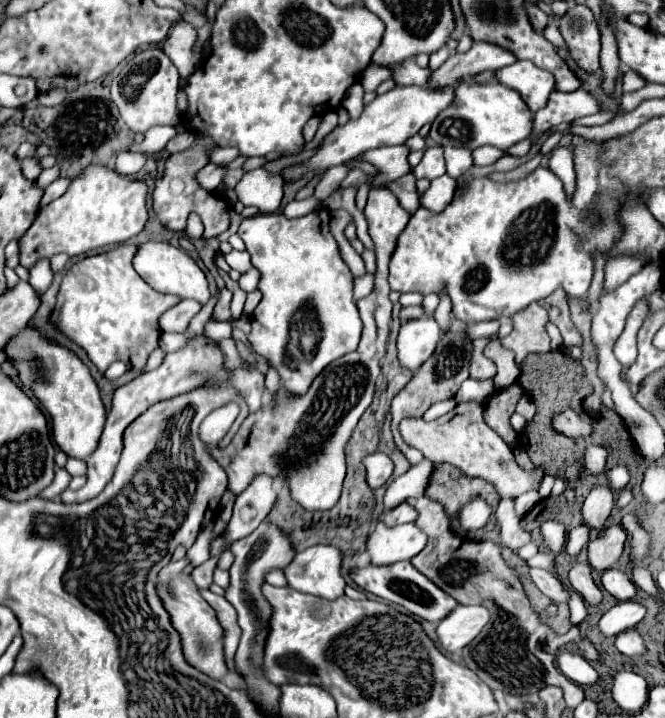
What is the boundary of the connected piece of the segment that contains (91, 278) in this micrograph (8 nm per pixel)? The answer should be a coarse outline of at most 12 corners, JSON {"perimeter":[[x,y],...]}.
{"perimeter":[[136,244],[66,272],[52,322],[100,372],[140,370],[180,302],[132,266]]}

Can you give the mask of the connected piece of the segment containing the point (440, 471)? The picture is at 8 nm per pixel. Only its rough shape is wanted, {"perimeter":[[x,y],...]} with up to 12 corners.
{"perimeter":[[436,464],[426,496],[440,502],[452,520],[474,498],[496,508],[496,490],[466,478],[450,464]]}

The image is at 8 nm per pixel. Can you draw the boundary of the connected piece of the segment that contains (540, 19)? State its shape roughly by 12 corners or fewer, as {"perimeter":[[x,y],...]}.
{"perimeter":[[528,6],[530,18],[536,32],[548,24],[548,14],[538,6]]}

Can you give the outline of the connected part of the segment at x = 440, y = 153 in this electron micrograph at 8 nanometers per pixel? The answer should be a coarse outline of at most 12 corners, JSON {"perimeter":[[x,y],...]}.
{"perimeter":[[442,146],[424,152],[422,162],[414,168],[416,180],[434,180],[444,170]]}

